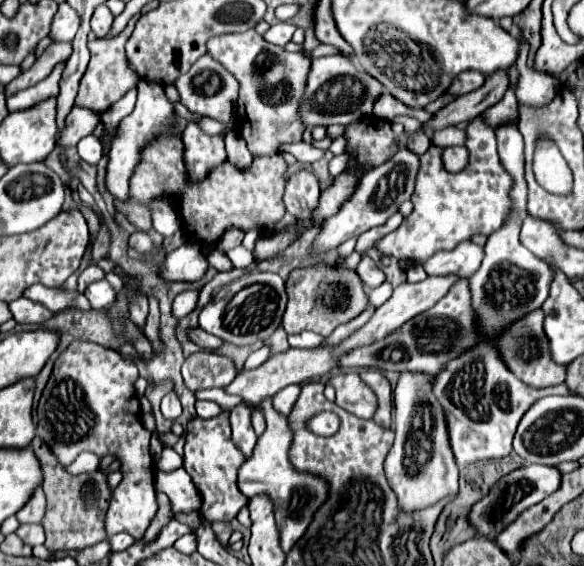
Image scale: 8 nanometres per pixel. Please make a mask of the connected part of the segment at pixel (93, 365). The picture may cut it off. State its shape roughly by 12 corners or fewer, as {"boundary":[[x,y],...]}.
{"boundary":[[70,343],[36,409],[60,463],[112,455],[106,533],[142,539],[158,505],[138,369]]}

